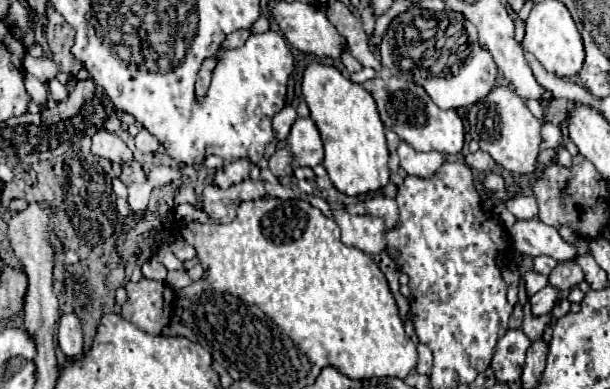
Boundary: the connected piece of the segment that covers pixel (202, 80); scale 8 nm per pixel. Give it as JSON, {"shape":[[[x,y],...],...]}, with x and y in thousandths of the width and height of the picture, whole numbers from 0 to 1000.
{"shape":[[[338,152],[328,188],[325,188],[325,208],[321,208],[321,249],[334,249],[338,234],[341,234],[341,219],[344,219],[344,183],[351,177],[354,157],[351,152]]]}

